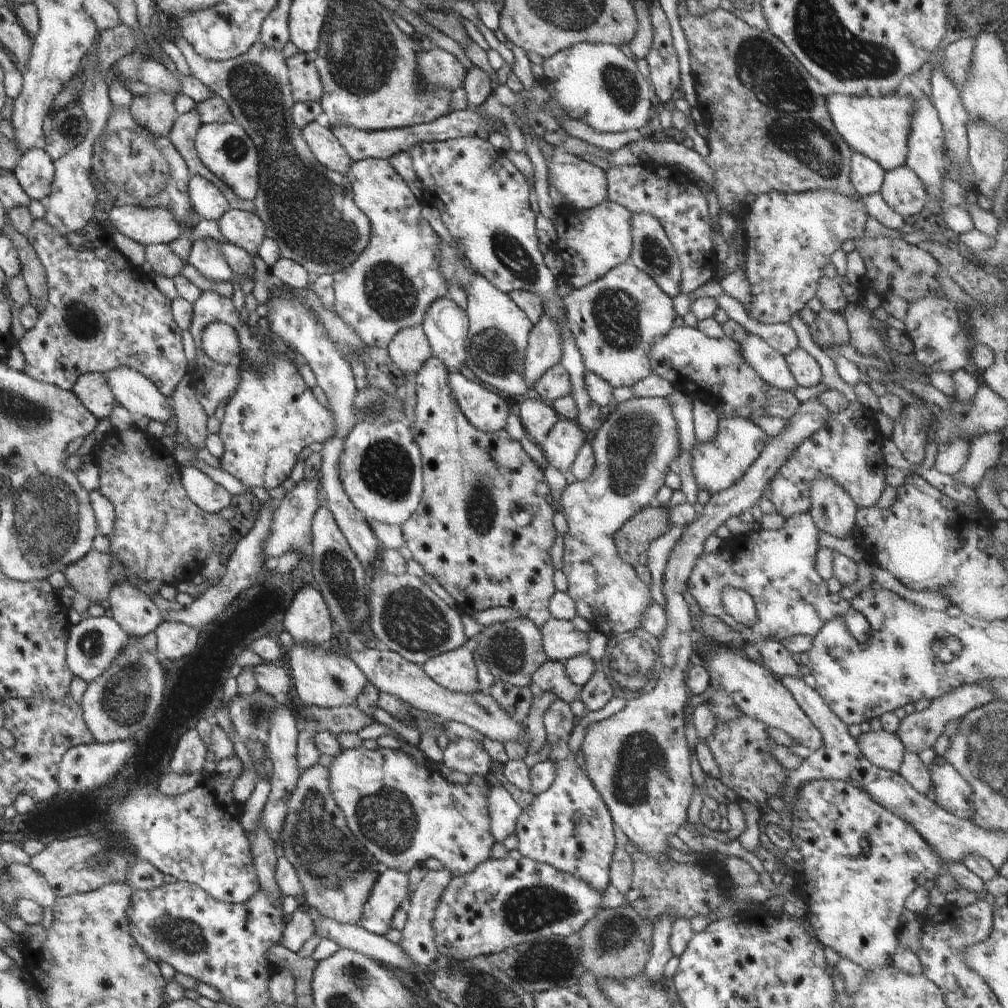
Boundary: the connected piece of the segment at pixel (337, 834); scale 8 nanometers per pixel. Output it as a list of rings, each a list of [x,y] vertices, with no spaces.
[[[318,764],[300,773],[288,806],[281,834],[282,856],[298,873],[304,902],[324,917],[356,925],[375,878],[387,866],[376,861],[350,830],[342,809],[330,792],[329,770],[326,767]]]

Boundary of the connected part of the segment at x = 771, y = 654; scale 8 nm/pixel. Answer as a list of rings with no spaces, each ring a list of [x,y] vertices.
[[[766,639],[757,643],[748,643],[745,640],[744,646],[752,645],[761,654],[761,664],[776,677],[798,677],[802,679],[800,663],[796,663],[789,650],[775,640]]]

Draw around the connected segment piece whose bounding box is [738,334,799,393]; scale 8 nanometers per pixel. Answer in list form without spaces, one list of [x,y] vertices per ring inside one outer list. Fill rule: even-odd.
[[[748,334],[747,340],[738,344],[740,356],[744,356],[770,387],[793,393],[799,384],[792,376],[784,355],[754,334]]]

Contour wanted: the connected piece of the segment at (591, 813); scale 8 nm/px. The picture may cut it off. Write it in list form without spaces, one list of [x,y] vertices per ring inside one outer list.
[[[556,699],[548,706],[543,717],[547,744],[550,746],[548,760],[553,762],[555,779],[548,790],[533,796],[531,805],[518,817],[515,828],[519,840],[518,850],[523,857],[571,874],[604,895],[611,890],[610,865],[614,851],[618,848],[614,839],[613,818],[568,747],[568,740],[576,726],[570,705]]]

